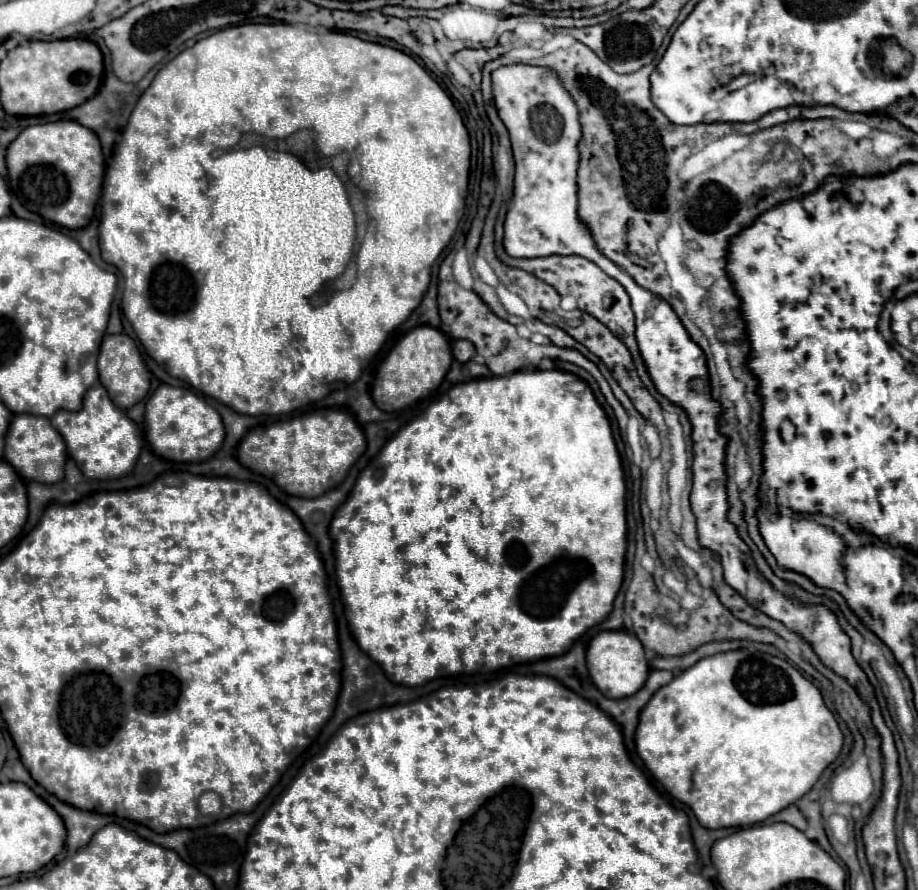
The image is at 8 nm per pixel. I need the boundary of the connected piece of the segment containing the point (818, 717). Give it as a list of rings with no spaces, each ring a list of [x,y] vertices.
[[[737,649],[737,651],[725,651],[725,653],[703,657],[693,667],[689,667],[681,675],[677,675],[671,683],[663,685],[651,697],[651,701],[645,705],[645,709],[641,711],[639,727],[635,731],[635,745],[637,745],[639,757],[643,759],[647,769],[653,773],[653,777],[675,799],[689,805],[703,827],[707,827],[707,829],[723,829],[723,827],[755,825],[759,821],[765,821],[767,817],[779,813],[787,805],[793,805],[795,801],[799,801],[805,793],[809,793],[813,789],[813,785],[817,783],[821,773],[839,757],[841,747],[843,747],[843,733],[839,729],[839,723],[837,723],[835,715],[825,705],[821,691],[809,679],[805,679],[803,673],[797,667],[793,667],[787,659],[773,657],[773,655],[769,655],[769,659],[765,655],[759,659],[759,657],[749,655],[749,651],[745,651],[745,649]]]

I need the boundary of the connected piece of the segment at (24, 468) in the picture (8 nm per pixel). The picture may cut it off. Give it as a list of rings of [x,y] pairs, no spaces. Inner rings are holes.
[[[15,415],[5,439],[5,459],[17,469],[23,479],[33,479],[39,483],[63,481],[65,465],[65,441],[53,429],[47,417],[39,415]]]

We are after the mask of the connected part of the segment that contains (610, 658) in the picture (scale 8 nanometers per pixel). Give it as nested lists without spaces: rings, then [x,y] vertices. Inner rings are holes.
[[[601,631],[587,649],[587,669],[593,679],[593,683],[599,687],[605,697],[621,699],[637,693],[647,677],[649,677],[649,665],[645,659],[645,649],[641,641],[627,631]]]

